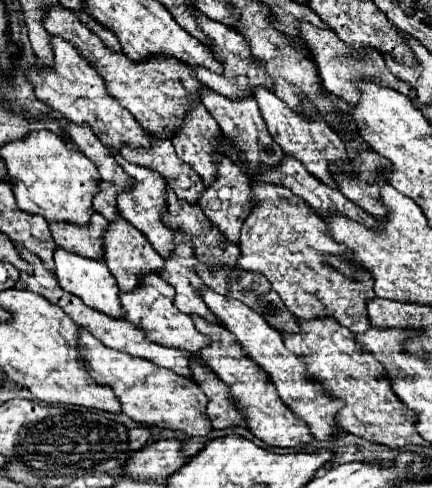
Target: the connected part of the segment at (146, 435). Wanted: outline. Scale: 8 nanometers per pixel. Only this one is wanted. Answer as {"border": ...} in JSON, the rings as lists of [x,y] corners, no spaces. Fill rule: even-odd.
{"border":[[[139,425],[135,429],[129,431],[129,449],[137,451],[141,447],[145,447],[145,443],[151,439],[151,427],[145,427],[145,425]]]}

